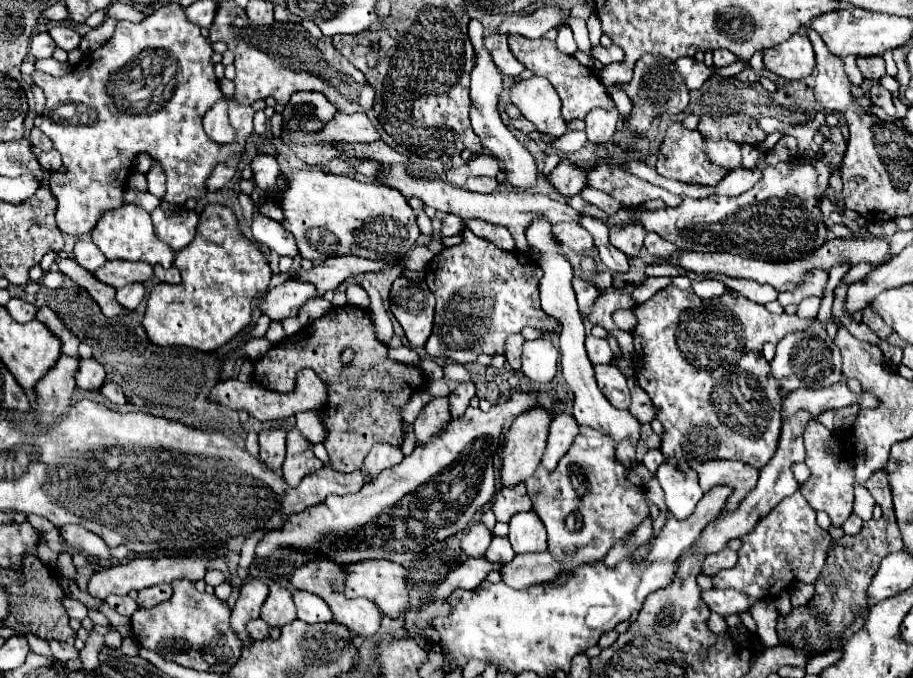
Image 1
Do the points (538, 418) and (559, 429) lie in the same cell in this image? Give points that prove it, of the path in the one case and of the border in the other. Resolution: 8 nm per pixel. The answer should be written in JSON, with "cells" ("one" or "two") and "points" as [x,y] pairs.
{"cells":"two","points":[[540,466],[542,456],[544,455],[545,449],[548,445],[548,436],[550,435],[550,424],[552,423],[553,417]]}

